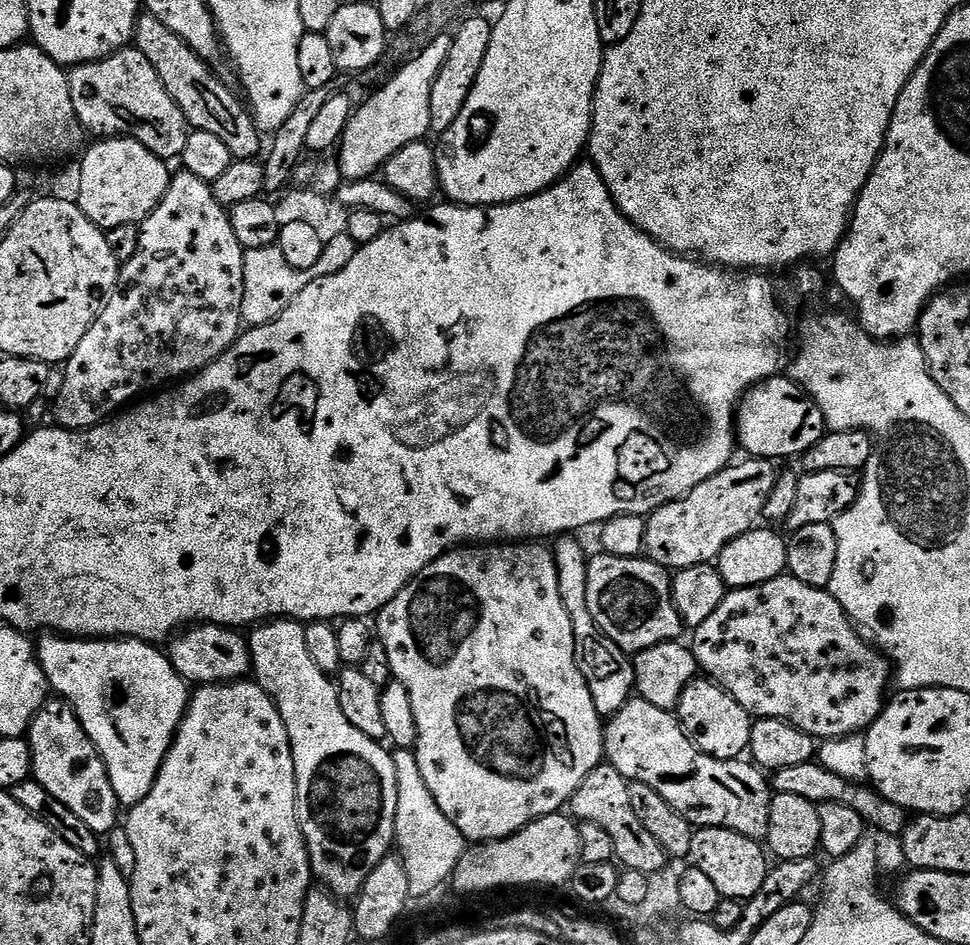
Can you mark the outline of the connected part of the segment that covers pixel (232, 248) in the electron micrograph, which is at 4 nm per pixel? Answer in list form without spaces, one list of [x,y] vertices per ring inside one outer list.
[[[180,170],[179,172],[177,171],[173,175],[172,181],[168,183],[168,189],[160,205],[140,224],[140,248],[134,254],[134,258],[130,258],[121,267],[118,290],[108,297],[98,318],[90,326],[90,330],[86,330],[86,338],[82,338],[82,342],[78,342],[78,350],[74,350],[74,354],[63,365],[64,381],[61,382],[60,393],[56,396],[55,420],[55,423],[61,428],[69,428],[71,432],[83,432],[86,428],[96,428],[105,420],[115,417],[125,406],[139,401],[143,397],[140,396],[143,392],[151,393],[153,390],[163,389],[173,382],[180,382],[189,376],[195,376],[207,364],[218,359],[236,341],[242,331],[240,311],[242,310],[244,253],[246,250],[238,242],[238,238],[234,238],[234,230],[230,226],[228,212],[214,198],[211,183],[188,171]]]

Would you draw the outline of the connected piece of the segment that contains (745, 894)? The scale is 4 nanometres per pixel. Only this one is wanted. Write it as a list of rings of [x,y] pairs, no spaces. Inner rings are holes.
[[[696,828],[692,833],[690,860],[695,868],[714,881],[718,894],[726,900],[753,900],[758,890],[762,890],[762,882],[766,882],[770,871],[770,856],[765,845],[729,828]]]

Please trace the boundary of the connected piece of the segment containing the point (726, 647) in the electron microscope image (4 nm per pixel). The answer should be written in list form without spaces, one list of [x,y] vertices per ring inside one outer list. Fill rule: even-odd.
[[[787,574],[753,588],[729,591],[722,606],[691,635],[690,647],[699,671],[726,689],[749,716],[785,720],[820,742],[852,738],[871,728],[889,695],[888,657],[865,639],[831,592],[806,586]]]

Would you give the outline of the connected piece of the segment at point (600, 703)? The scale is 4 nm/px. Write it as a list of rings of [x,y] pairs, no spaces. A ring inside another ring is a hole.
[[[565,534],[555,541],[554,555],[558,570],[558,594],[562,594],[562,606],[566,606],[566,614],[570,614],[570,626],[574,630],[574,646],[578,670],[582,670],[582,678],[586,678],[586,686],[590,686],[590,698],[594,698],[594,706],[601,718],[610,718],[626,702],[633,699],[636,687],[636,665],[629,653],[622,651],[594,622],[594,614],[590,614],[590,605],[586,603],[586,578],[588,577],[589,553],[584,553],[577,537]]]

